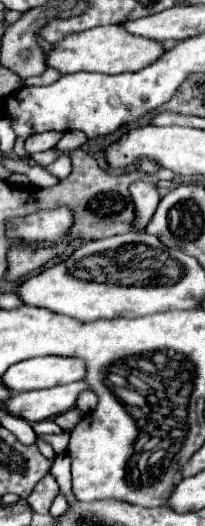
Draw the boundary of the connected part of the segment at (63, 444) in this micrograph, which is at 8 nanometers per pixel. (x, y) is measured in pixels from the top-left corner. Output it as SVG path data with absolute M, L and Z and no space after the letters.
M65 431L59 433L59 435L45 435L43 439L53 445L53 449L55 449L57 455L59 455L59 453L65 453L65 449L67 449L67 445L69 445L69 433L65 433Z

